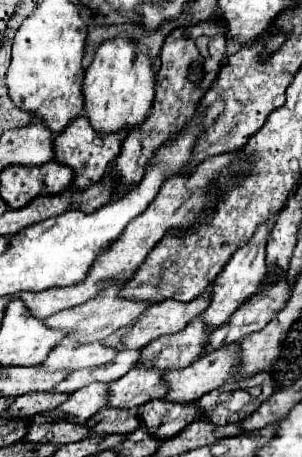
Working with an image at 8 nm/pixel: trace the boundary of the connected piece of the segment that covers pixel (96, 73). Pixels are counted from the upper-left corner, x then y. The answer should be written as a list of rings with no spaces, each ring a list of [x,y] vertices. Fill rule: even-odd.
[[[115,38],[99,46],[93,62],[85,70],[83,98],[85,116],[99,134],[115,134],[119,130],[131,130],[139,126],[153,104],[155,98],[155,70],[149,58],[141,52],[135,54],[135,44],[127,38]]]

